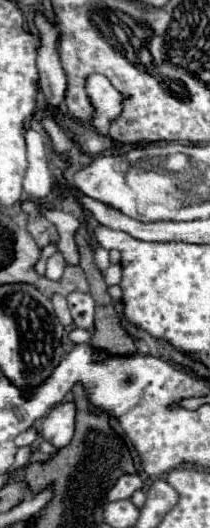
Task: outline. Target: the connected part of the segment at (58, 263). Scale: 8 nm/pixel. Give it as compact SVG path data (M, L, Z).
M56 251L56 253L48 259L46 277L52 279L52 281L58 281L58 279L62 277L62 273L64 273L64 267L66 267L66 263L64 263L64 259L62 259L62 253Z

